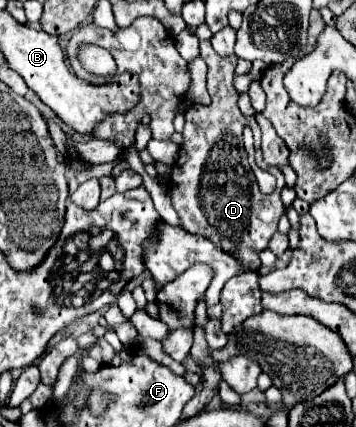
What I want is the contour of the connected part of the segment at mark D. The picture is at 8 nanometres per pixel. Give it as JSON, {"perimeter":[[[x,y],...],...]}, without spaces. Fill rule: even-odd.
{"perimeter":[[[201,41],[201,57],[209,67],[207,91],[211,95],[211,105],[195,105],[185,113],[183,145],[171,167],[169,181],[173,207],[179,213],[185,231],[207,237],[211,243],[221,245],[223,251],[237,257],[243,267],[257,271],[261,267],[259,253],[267,247],[277,231],[279,217],[285,213],[281,203],[283,187],[277,187],[271,195],[263,195],[247,163],[247,153],[243,149],[243,127],[247,125],[247,119],[237,107],[237,91],[233,89],[237,57],[217,55],[209,41]],[[205,169],[213,169],[213,181],[219,185],[225,183],[225,187],[211,189],[205,183]]]}

